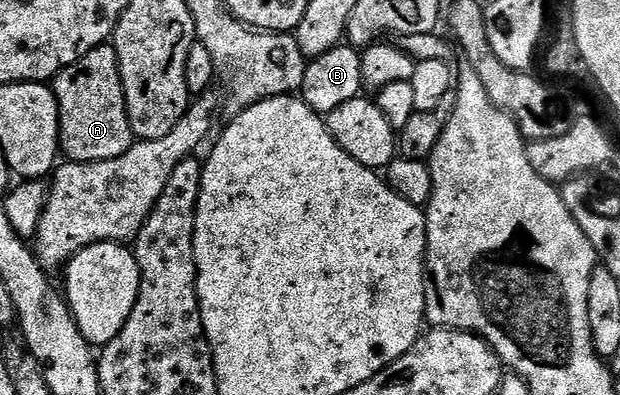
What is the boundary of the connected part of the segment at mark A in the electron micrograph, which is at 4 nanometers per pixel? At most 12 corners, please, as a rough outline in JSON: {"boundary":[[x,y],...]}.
{"boundary":[[110,43],[53,81],[59,147],[76,164],[133,137]]}

